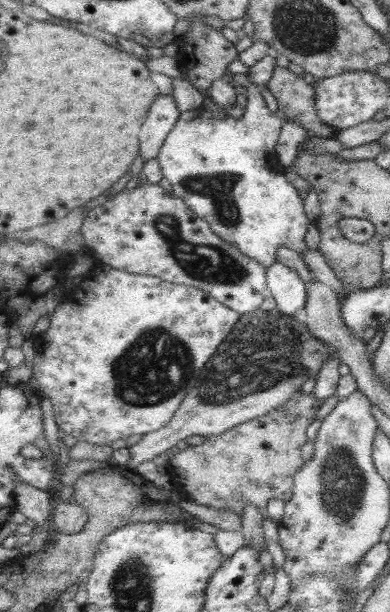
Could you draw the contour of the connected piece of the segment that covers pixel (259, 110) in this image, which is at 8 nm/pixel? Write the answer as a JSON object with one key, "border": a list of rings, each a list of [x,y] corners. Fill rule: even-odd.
{"border":[[[238,73],[231,79],[253,95],[246,97],[248,104],[240,119],[234,120],[228,112],[216,112],[216,108],[196,108],[195,111],[184,112],[167,136],[158,159],[174,194],[184,199],[198,216],[207,220],[218,236],[235,244],[245,255],[268,268],[278,262],[280,246],[288,246],[300,254],[308,250],[304,238],[311,223],[304,212],[304,199],[300,198],[298,189],[288,182],[286,168],[280,164],[275,152],[284,118],[268,110],[268,104],[260,93],[262,88],[251,83],[247,76]]]}

